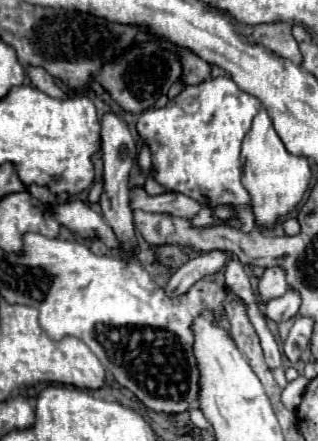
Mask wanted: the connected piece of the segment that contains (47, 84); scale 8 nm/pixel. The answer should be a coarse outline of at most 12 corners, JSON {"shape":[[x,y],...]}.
{"shape":[[27,67],[31,83],[43,93],[65,99],[43,67]]}

